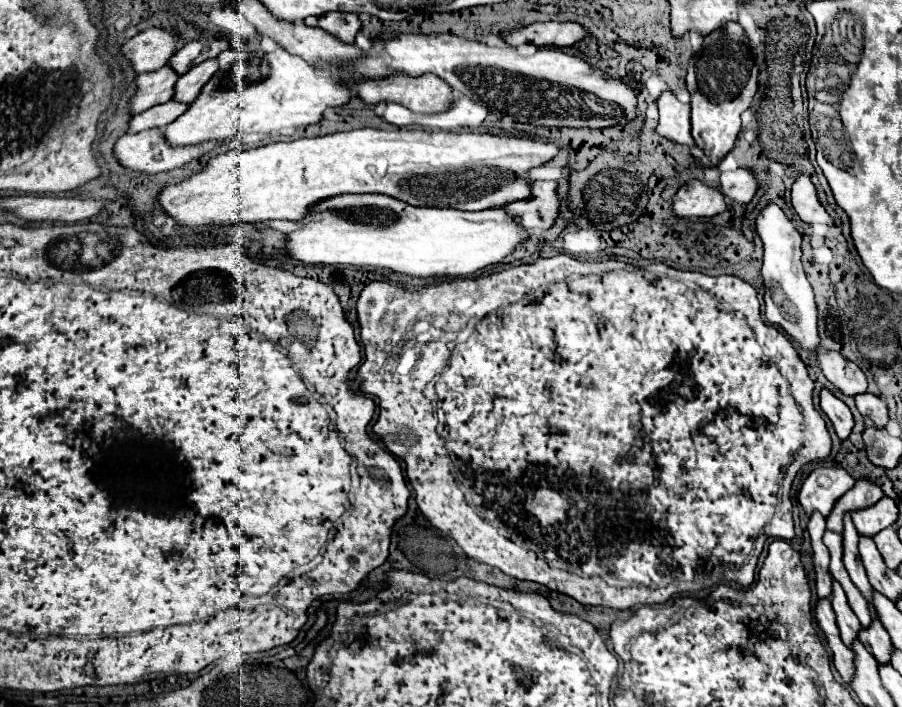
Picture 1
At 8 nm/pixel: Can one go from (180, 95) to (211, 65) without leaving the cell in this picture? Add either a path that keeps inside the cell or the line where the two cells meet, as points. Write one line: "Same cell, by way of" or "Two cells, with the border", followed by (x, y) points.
Same cell, by way of (183, 87)

